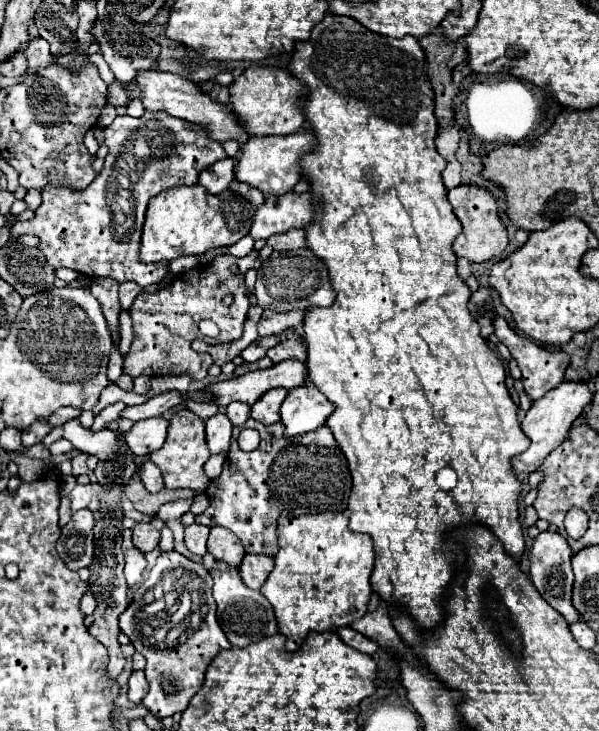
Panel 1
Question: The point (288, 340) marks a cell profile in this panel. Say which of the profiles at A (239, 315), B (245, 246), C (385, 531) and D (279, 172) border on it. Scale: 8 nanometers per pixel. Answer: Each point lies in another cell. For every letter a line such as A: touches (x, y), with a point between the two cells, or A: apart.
A: apart
B: apart
C: touches (305, 345)
D: apart

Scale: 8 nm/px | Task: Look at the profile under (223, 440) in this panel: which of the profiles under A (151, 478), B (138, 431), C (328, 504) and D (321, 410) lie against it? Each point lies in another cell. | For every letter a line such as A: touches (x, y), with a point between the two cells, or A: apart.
A: apart
B: apart
C: touches (230, 441)
D: apart

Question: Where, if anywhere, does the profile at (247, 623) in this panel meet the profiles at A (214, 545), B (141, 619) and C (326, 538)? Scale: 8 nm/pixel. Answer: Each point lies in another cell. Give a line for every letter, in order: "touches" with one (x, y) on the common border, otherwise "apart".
A: touches (226, 563)
B: touches (216, 611)
C: touches (272, 608)

